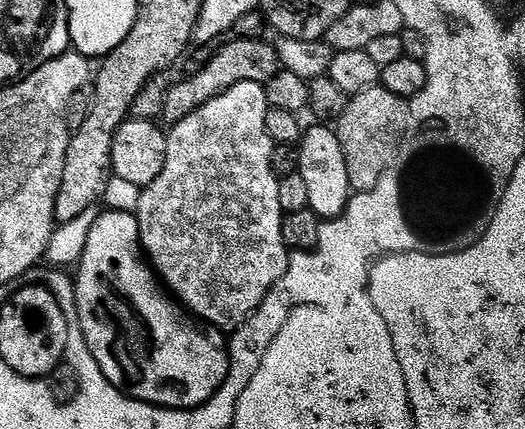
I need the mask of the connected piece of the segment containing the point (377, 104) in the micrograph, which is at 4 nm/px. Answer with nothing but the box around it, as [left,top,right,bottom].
[334,87,409,192]

